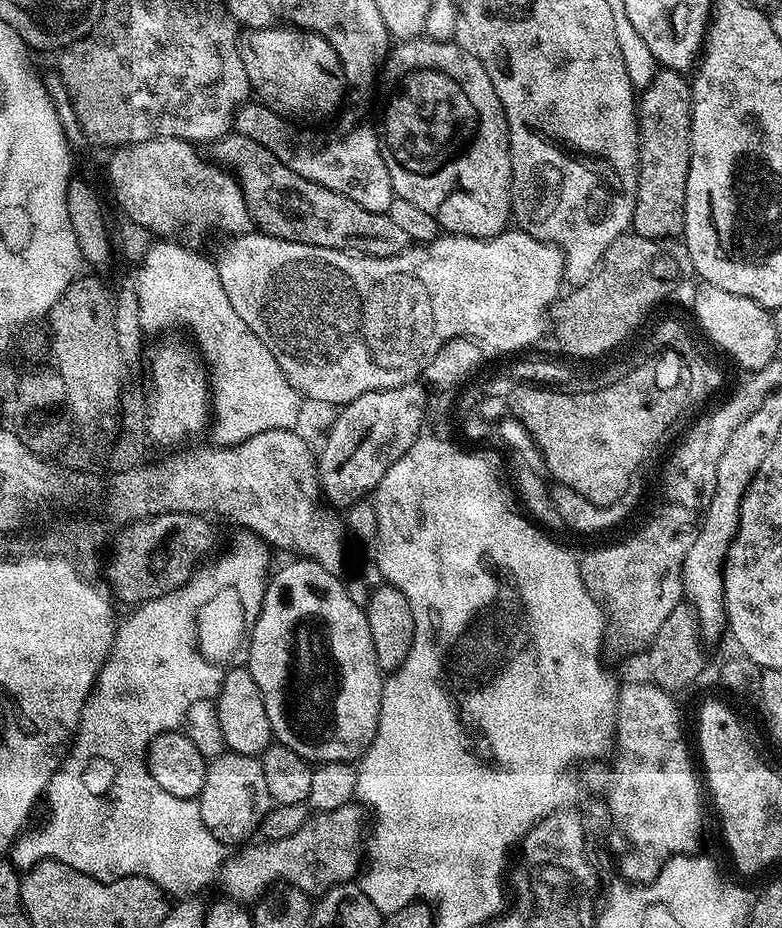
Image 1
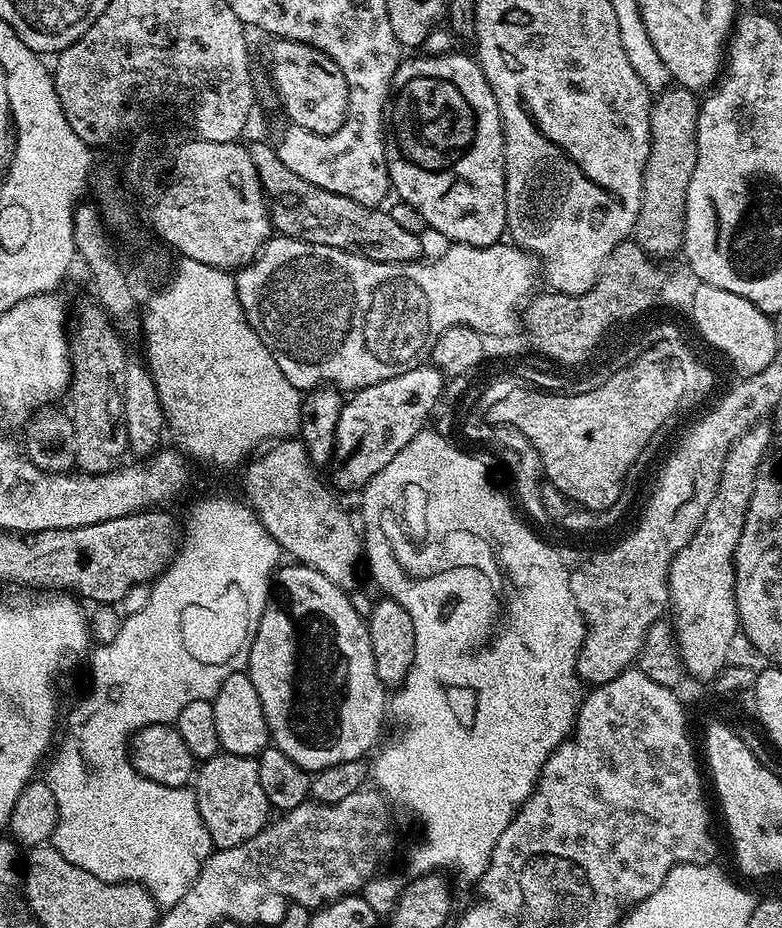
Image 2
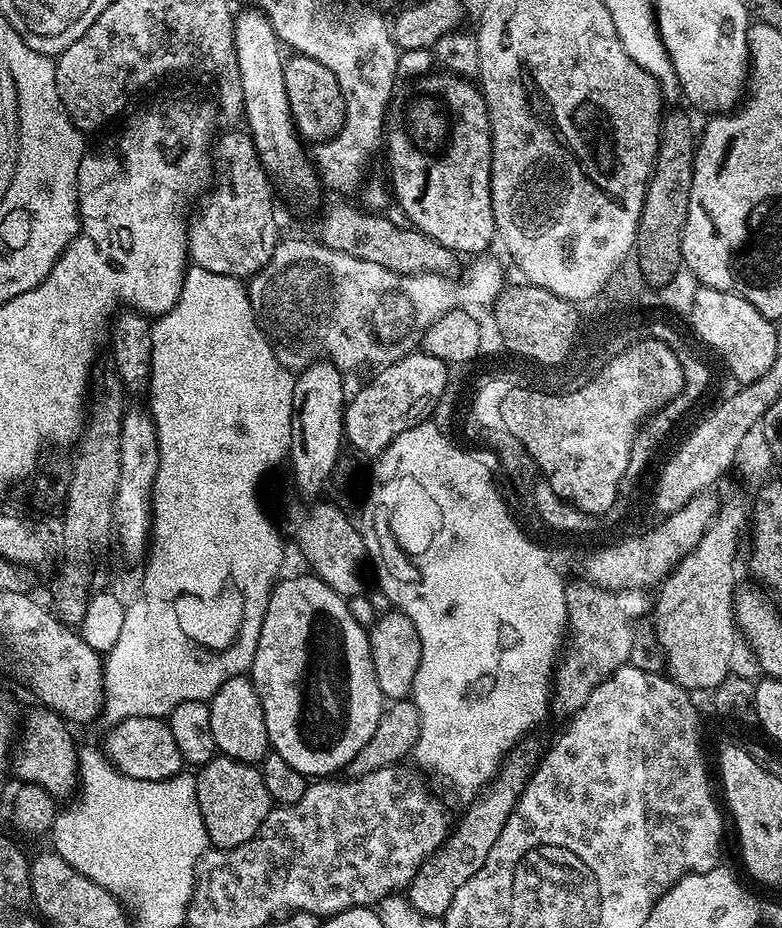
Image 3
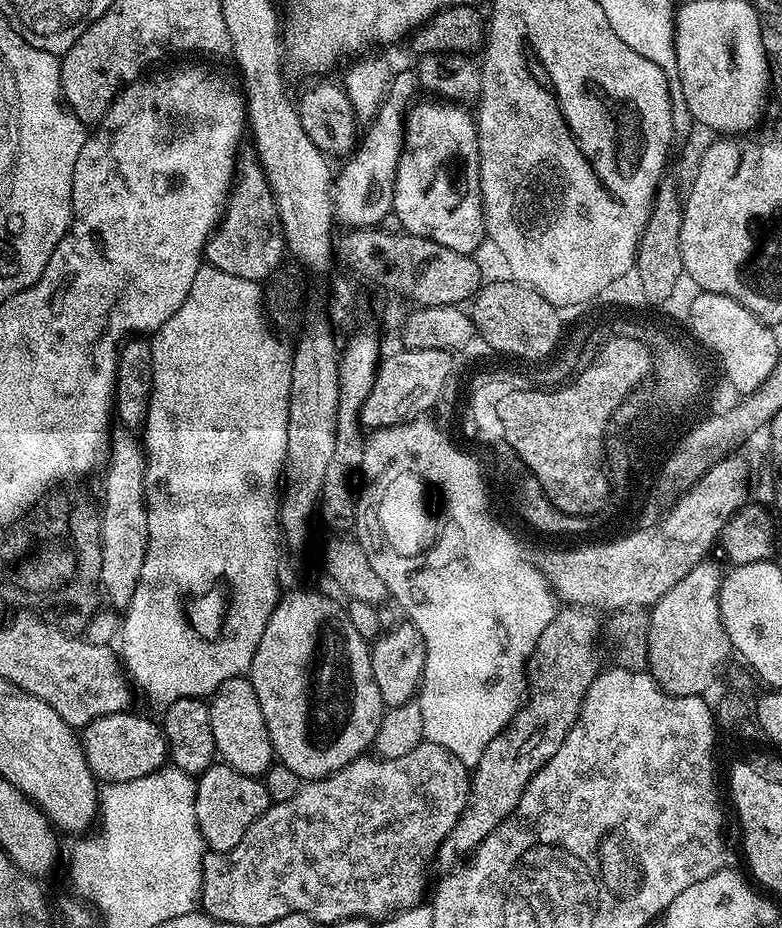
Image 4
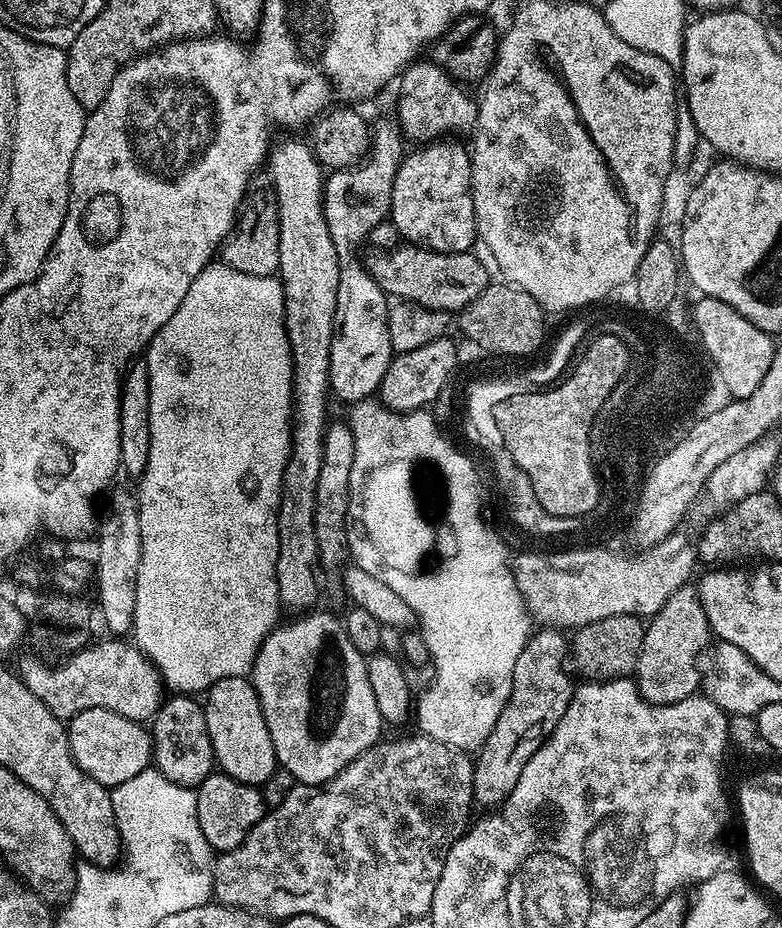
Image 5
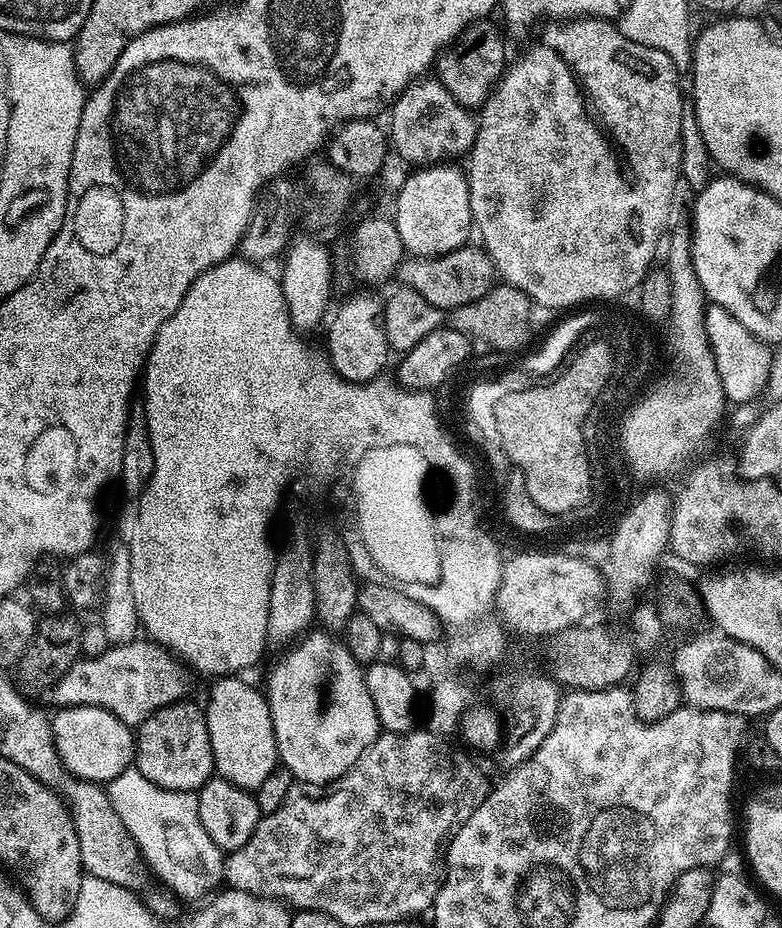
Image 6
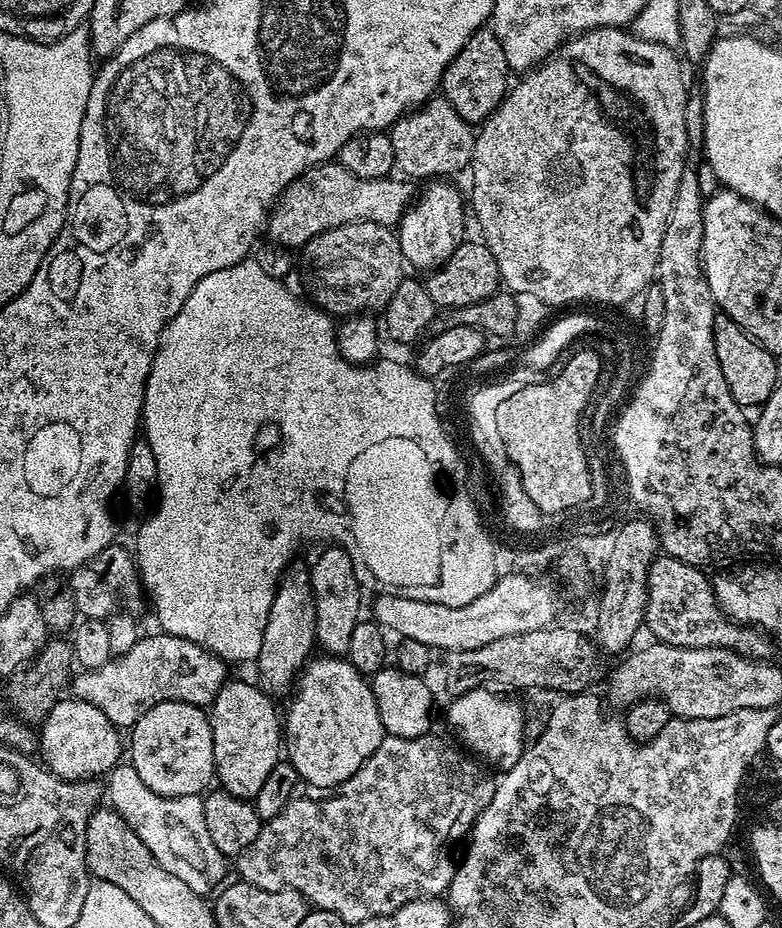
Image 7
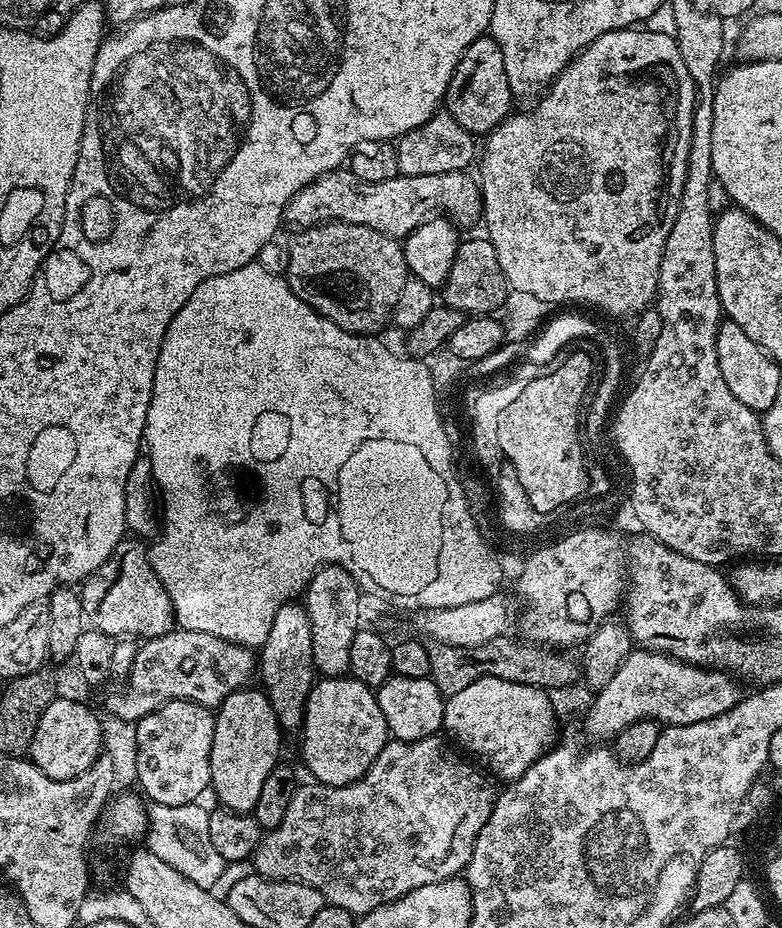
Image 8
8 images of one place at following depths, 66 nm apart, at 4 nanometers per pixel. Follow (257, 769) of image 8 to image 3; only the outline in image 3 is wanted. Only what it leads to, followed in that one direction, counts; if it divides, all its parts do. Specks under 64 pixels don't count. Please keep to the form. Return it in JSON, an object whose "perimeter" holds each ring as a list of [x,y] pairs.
{"perimeter":[[[247,675],[235,676],[216,691],[210,703],[210,730],[214,730],[214,742],[223,755],[234,758],[243,764],[259,765],[268,755],[270,745],[266,734],[266,718],[262,714],[262,702],[256,687]]]}

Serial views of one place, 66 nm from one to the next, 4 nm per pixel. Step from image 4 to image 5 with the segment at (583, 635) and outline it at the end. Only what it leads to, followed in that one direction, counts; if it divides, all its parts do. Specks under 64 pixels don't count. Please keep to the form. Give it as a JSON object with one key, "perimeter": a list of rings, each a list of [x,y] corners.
{"perimeter":[[[544,626],[528,637],[522,654],[518,654],[518,662],[514,662],[510,698],[502,714],[498,714],[494,730],[490,730],[486,742],[474,756],[472,795],[479,807],[494,808],[503,803],[514,786],[518,786],[518,778],[522,778],[526,762],[534,758],[550,734],[554,734],[558,722],[562,722],[562,714],[566,714],[566,706],[570,706],[574,691],[574,683],[568,677],[569,669],[566,667],[569,656],[570,640],[561,629]]]}

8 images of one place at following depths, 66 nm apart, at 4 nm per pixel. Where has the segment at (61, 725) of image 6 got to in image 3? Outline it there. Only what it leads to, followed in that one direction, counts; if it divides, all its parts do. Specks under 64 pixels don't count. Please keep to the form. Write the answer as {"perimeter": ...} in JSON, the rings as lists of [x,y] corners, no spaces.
{"perimeter":[[[128,718],[111,725],[107,729],[108,737],[102,743],[102,751],[108,761],[124,776],[135,780],[171,781],[185,767],[182,754],[178,754],[178,745],[174,742],[174,734],[170,734],[167,719]]]}

